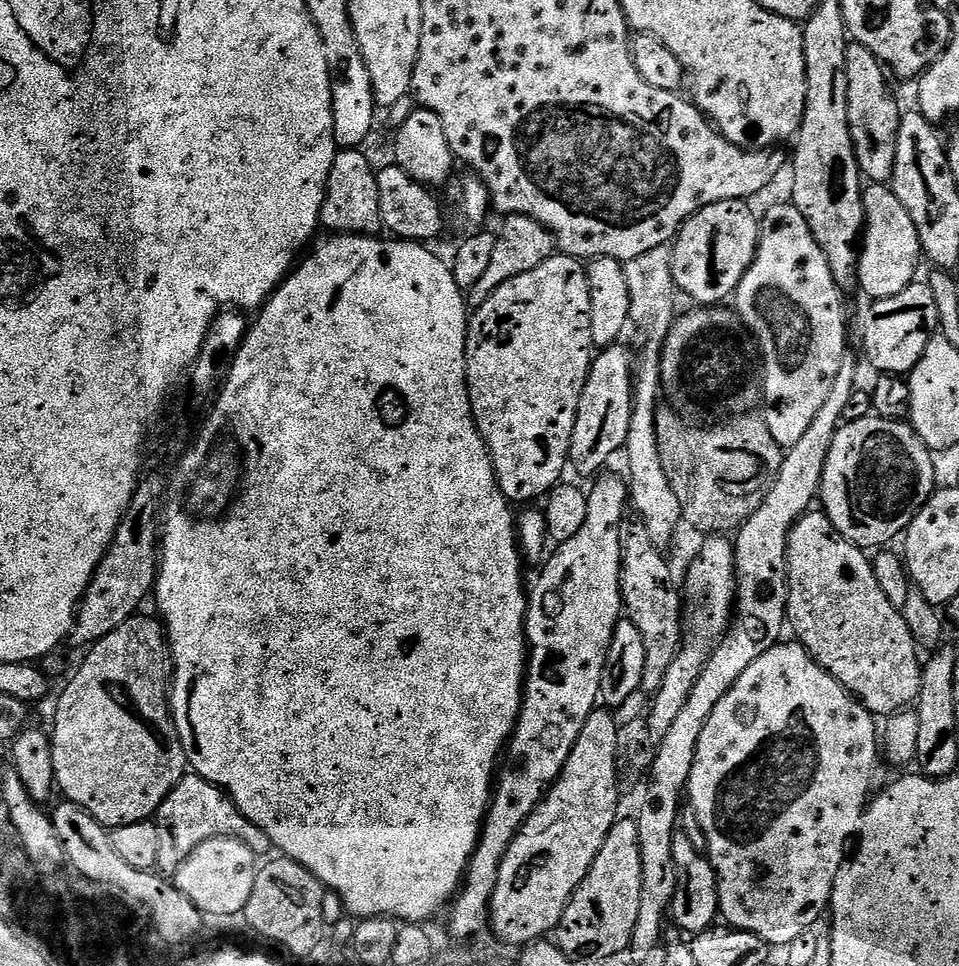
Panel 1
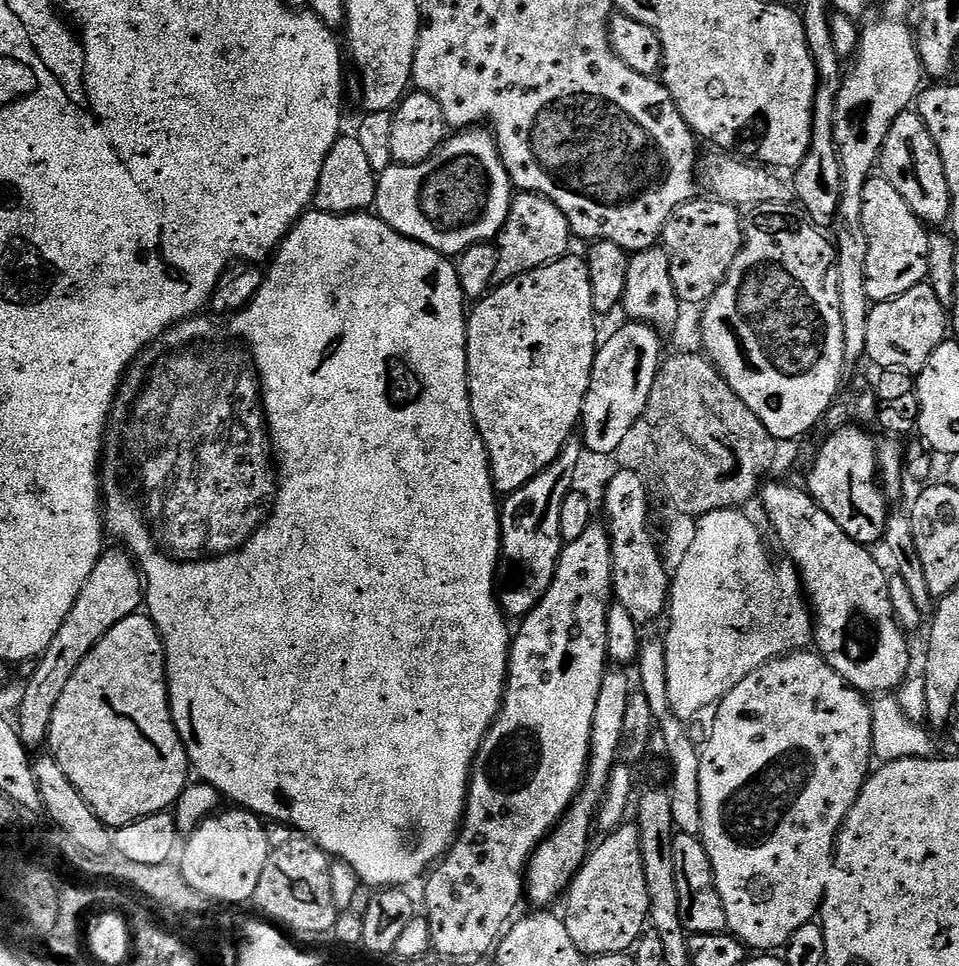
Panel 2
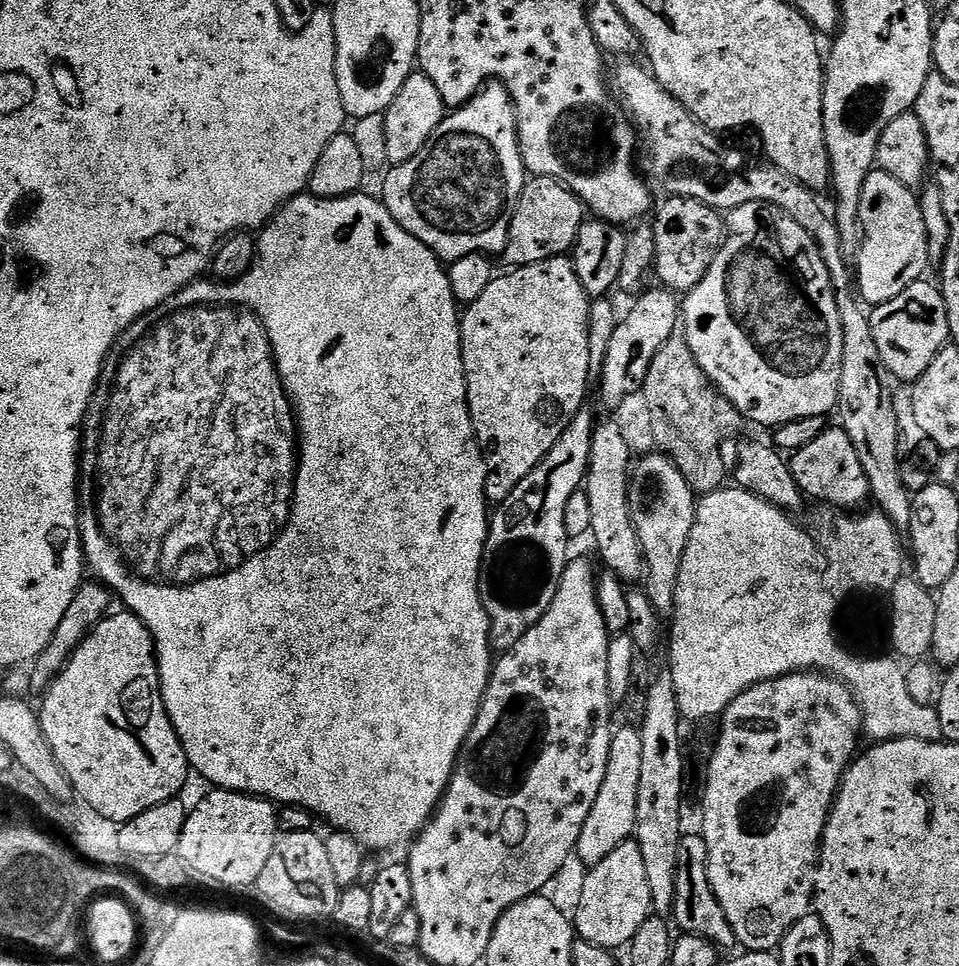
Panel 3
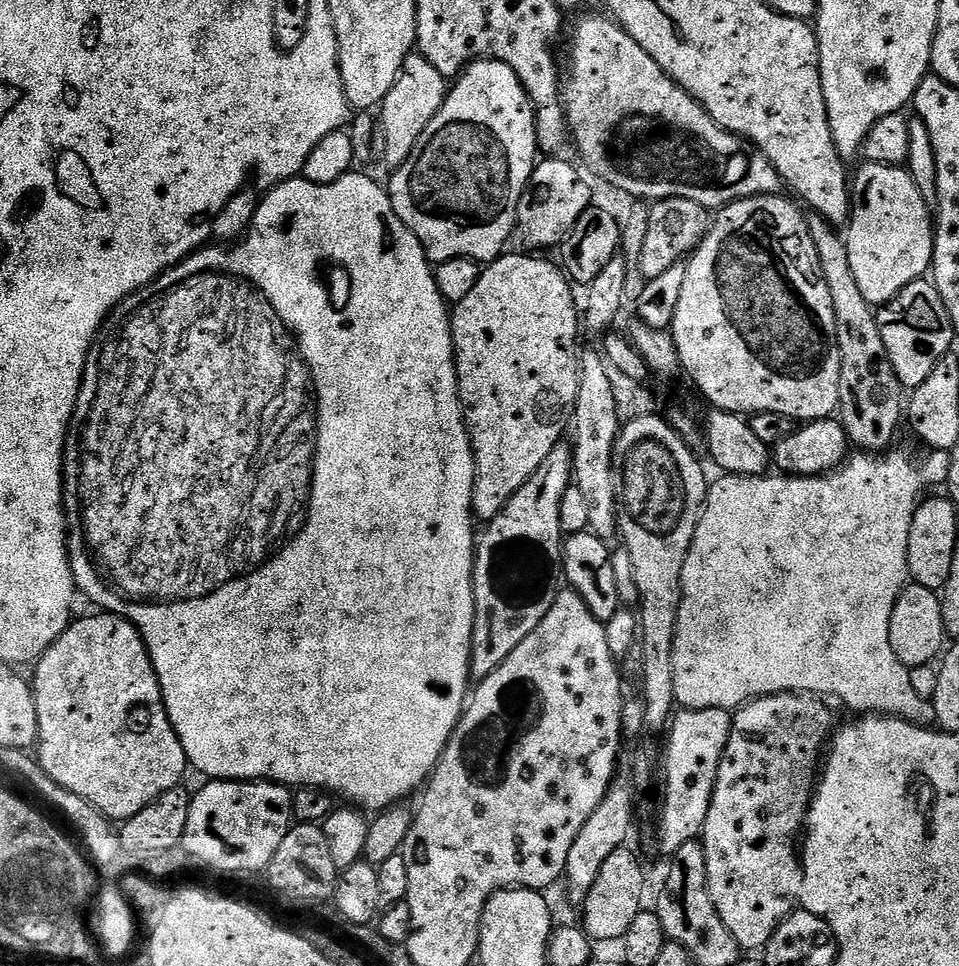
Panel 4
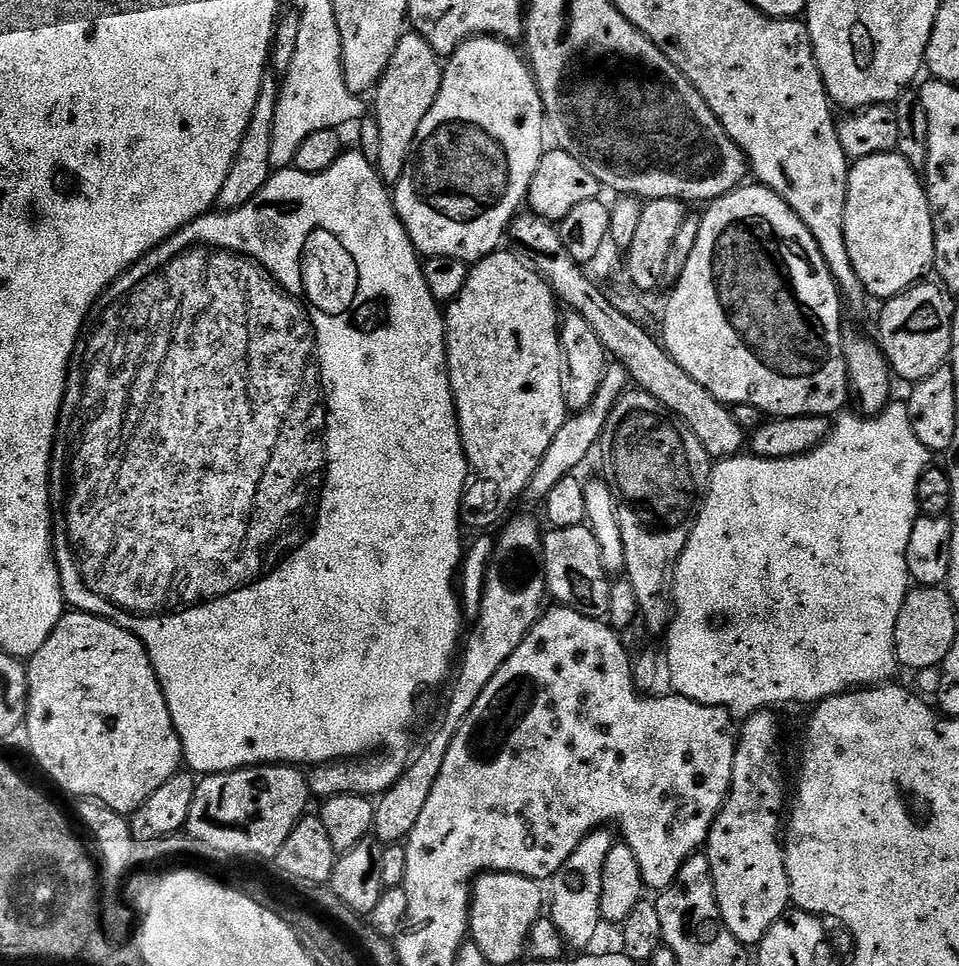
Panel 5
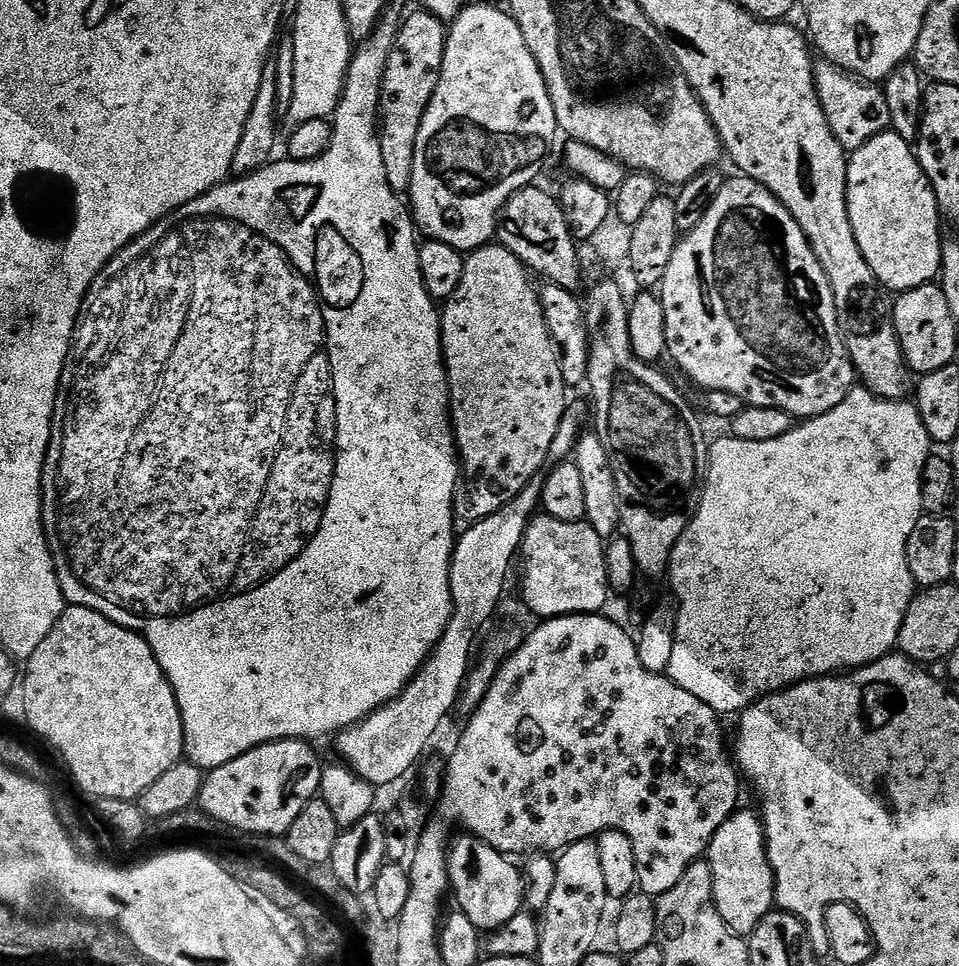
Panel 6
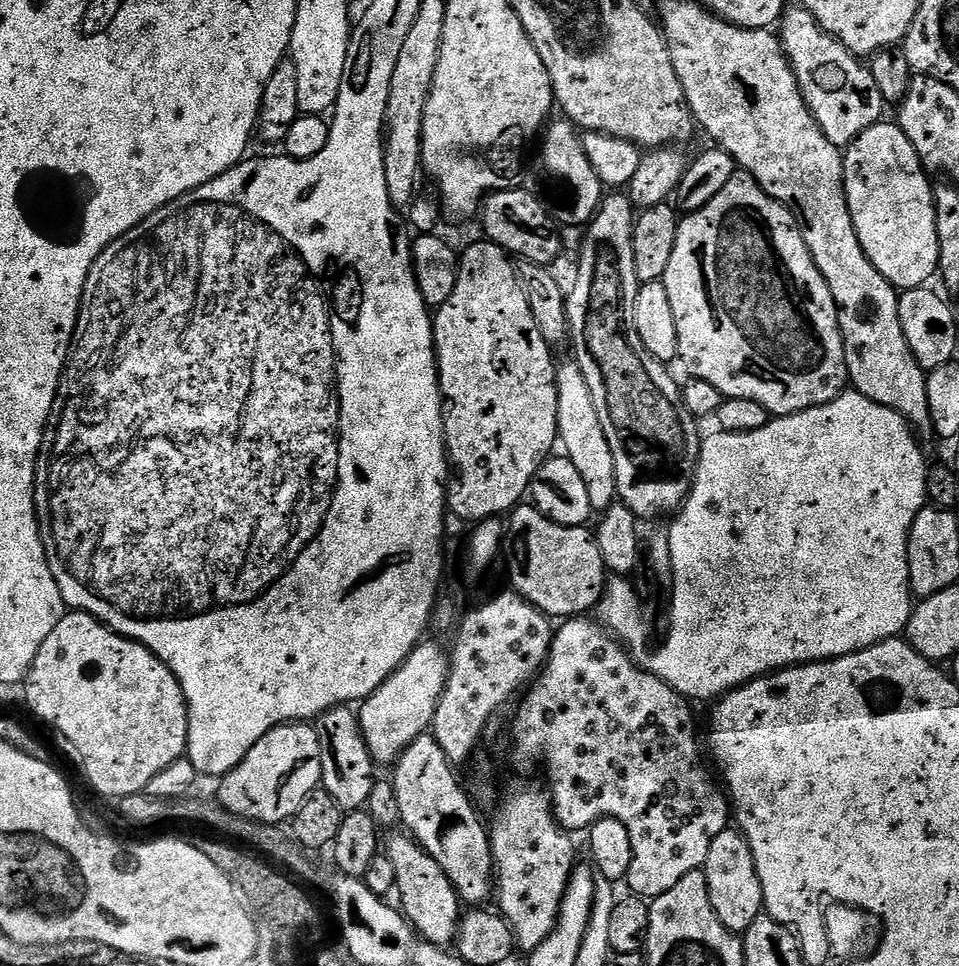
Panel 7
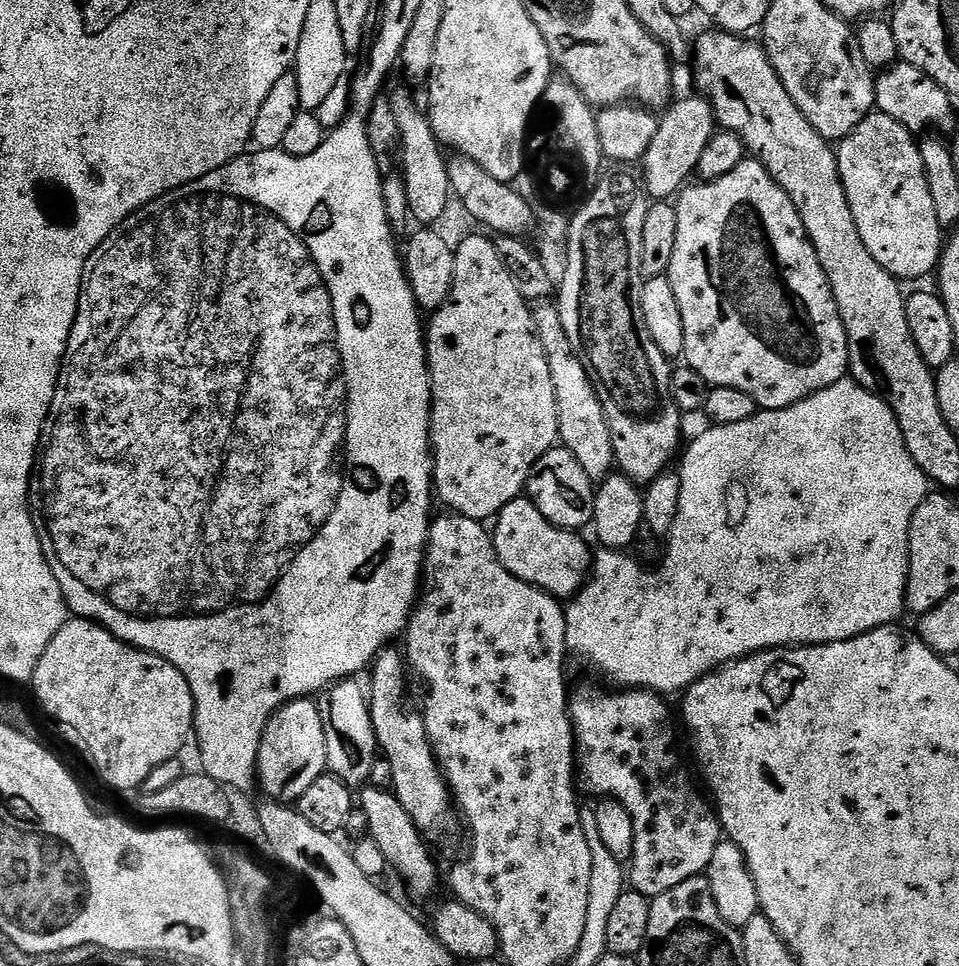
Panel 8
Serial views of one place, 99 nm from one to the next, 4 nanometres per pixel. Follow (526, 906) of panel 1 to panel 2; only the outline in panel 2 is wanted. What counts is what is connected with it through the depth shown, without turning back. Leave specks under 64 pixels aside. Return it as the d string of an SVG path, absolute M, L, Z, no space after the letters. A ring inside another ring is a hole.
M612 666L605 671L602 678L602 690L598 690L598 706L594 706L594 726L590 734L590 754L584 787L581 788L576 801L568 808L568 813L548 833L548 837L532 851L532 857L528 860L526 900L527 903L529 900L530 903L536 904L532 906L552 906L548 904L554 903L556 899L559 901L567 893L568 885L580 873L580 867L588 857L590 845L593 843L592 832L594 833L596 813L620 754L622 722L625 721L626 706L630 695L628 676L624 672L627 671L620 666Z

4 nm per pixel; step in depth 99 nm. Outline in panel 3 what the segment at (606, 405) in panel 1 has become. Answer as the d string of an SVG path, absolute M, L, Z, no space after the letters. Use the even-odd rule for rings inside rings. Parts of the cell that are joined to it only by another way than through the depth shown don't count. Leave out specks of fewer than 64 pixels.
M656 286L653 292L645 291L636 300L634 310L628 315L626 322L617 324L614 330L614 338L610 338L610 350L606 350L606 362L602 374L598 378L600 392L604 395L606 403L617 406L632 392L643 389L644 379L650 370L650 362L654 362L654 354L662 347L669 338L674 335L678 328L678 296L675 292L669 292L663 286Z

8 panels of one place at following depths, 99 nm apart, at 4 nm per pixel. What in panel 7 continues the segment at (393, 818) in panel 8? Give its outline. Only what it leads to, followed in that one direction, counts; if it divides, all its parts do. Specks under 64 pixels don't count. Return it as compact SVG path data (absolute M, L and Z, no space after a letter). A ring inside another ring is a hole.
M411 835L392 836L388 840L388 848L386 854L390 858L390 862L394 862L394 878L396 879L395 895L400 895L398 901L399 907L402 909L404 917L408 923L420 933L423 940L428 940L435 948L448 948L455 941L456 932L460 929L460 917L462 915L462 901L460 895L456 893L456 887L450 882L450 878L446 878L446 874L442 870L442 866L438 866L438 862L434 862L434 858L421 848Z

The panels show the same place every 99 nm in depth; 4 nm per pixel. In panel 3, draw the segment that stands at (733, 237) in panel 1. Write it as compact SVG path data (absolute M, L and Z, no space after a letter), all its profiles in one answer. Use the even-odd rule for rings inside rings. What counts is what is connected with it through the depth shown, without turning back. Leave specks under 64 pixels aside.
M668 196L660 209L657 207L656 221L651 221L654 234L656 261L654 276L669 292L686 294L702 282L706 270L714 262L726 235L726 220L717 209L706 206L694 198Z

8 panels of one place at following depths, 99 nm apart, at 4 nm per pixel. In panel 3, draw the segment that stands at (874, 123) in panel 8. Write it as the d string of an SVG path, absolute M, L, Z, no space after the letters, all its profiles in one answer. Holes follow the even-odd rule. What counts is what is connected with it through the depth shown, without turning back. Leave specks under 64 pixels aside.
M874 170L868 175L862 186L860 230L862 239L860 255L854 264L854 284L858 289L859 299L865 305L885 304L898 298L902 290L906 290L916 280L921 279L925 275L924 271L930 268L926 226L922 223L922 210L917 193L902 182L898 182L898 178L879 170Z

